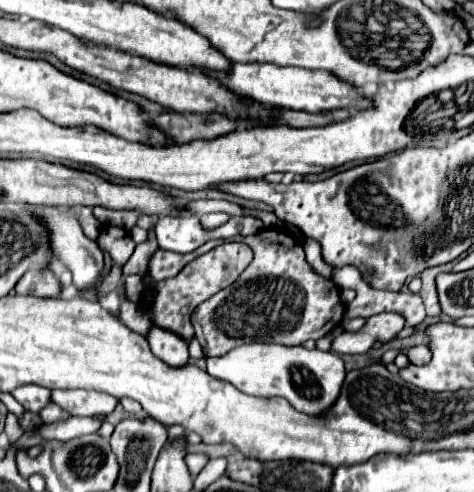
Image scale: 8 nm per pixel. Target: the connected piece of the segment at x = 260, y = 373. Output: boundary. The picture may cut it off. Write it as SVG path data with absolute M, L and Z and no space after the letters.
M243 344L219 358L207 358L207 372L219 380L231 382L237 390L249 396L261 398L285 398L289 404L307 416L325 416L325 412L339 398L345 366L333 352L307 350L303 346L279 346L279 344Z

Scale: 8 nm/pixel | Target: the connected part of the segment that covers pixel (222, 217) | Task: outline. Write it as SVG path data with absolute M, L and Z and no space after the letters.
M203 214L203 216L201 216L201 224L203 224L203 228L207 228L207 230L219 228L219 226L223 226L227 220L229 220L227 214Z

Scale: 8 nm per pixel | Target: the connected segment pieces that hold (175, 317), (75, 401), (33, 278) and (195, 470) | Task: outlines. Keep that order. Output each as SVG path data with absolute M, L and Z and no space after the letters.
M224 242L213 250L209 250L207 254L189 262L175 278L159 282L155 286L157 296L151 306L151 318L153 318L155 326L159 326L163 330L171 330L173 334L179 334L179 338L183 338L189 344L193 340L193 326L189 322L193 310L207 298L211 298L213 294L223 290L225 286L231 286L235 282L235 278L249 266L252 259L253 252L245 243Z
M53 390L51 402L61 406L71 416L95 416L95 414L111 414L119 400L99 392Z
M29 270L15 286L17 294L31 294L37 298L59 298L61 296L61 282L59 278L47 270Z
M187 454L185 460L187 460L187 466L189 466L191 474L197 476L203 470L203 466L209 462L209 456L207 454Z

